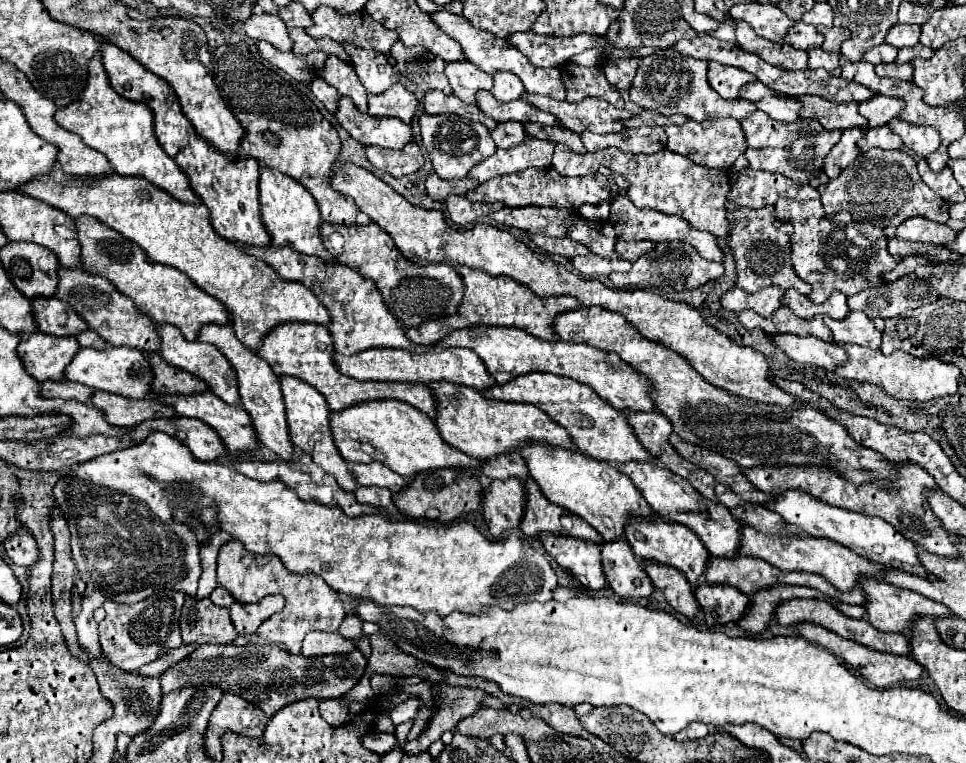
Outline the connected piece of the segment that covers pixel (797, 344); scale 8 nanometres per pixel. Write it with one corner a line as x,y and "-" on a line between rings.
781,334
773,336
773,342
795,362
811,364
829,372
835,372
837,366
847,362
847,352
837,344
821,342
819,338
811,336
791,336

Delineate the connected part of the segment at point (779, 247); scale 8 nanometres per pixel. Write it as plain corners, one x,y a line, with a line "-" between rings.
727,202
727,210
729,210
729,226
731,226
727,240
735,256
737,286
751,294
767,286
781,286
783,290
795,288
801,294
809,296
811,286
807,286
807,282
803,282
791,266
791,242
789,242
791,224
777,220
773,206
753,210
753,208
741,208
733,202

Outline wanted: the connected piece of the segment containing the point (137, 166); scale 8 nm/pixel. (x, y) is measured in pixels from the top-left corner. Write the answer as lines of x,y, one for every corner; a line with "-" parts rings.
95,54
91,58
89,66
89,78
83,94
77,102
71,102
71,106
59,108
55,112
55,122
65,128
67,132
77,134
89,148
105,154
105,158
113,164
113,168
123,176
143,176
151,184
163,188
179,202
199,202
199,196
191,190
187,176
181,172
181,168
165,154
159,140
155,138
153,130
153,114
147,104
131,102
123,96
119,96
103,70
101,56

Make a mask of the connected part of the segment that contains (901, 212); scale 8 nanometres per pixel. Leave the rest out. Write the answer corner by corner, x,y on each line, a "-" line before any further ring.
873,148
851,162
839,178
819,186
821,204
827,214
835,216
841,210
849,212
855,222
869,222
877,228
897,228
901,222
913,216
923,216
933,222
949,220
949,204
943,202
917,174
917,162
913,156
901,150

